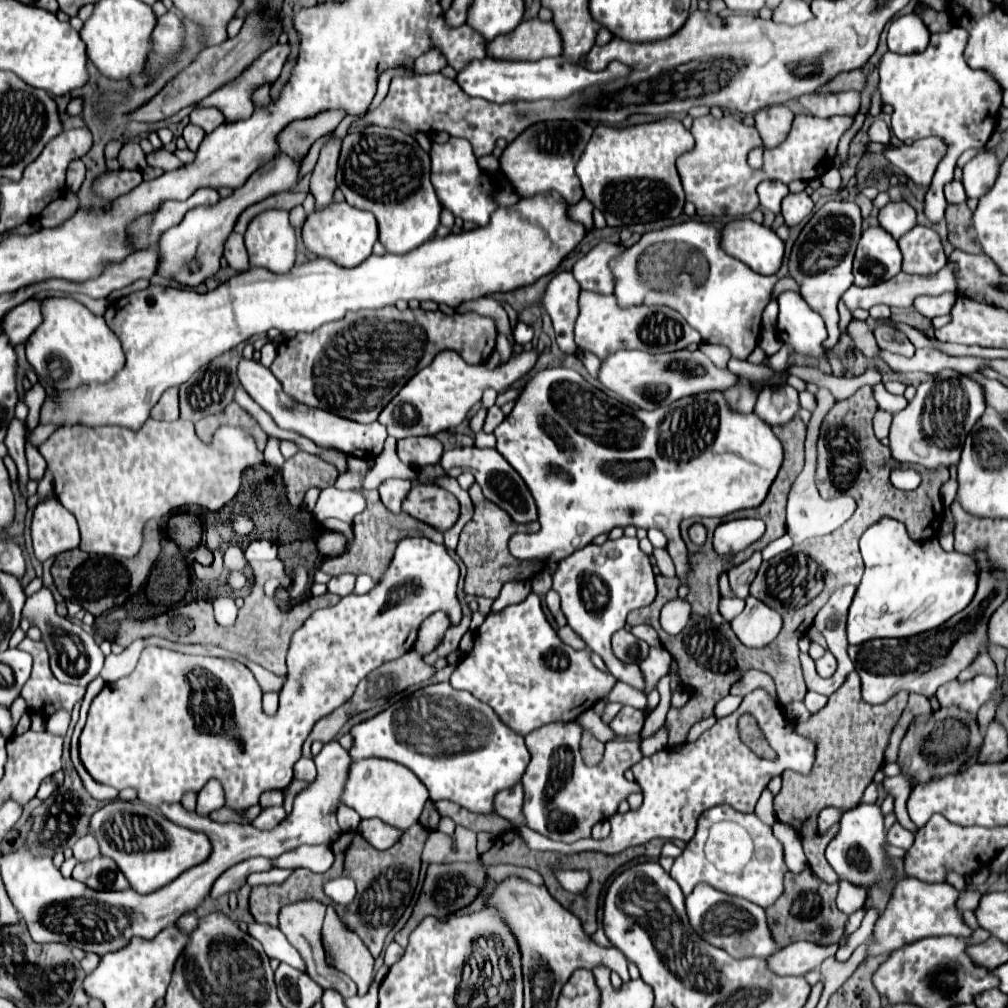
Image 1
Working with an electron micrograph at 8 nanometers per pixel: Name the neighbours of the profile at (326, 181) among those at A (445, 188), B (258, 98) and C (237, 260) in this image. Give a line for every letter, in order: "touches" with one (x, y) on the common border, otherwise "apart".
A: apart
B: apart
C: apart

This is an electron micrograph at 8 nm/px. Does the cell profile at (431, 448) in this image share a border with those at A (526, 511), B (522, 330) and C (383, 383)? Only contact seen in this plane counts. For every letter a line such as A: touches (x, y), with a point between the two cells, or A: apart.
A: touches (441, 455)
B: apart
C: apart

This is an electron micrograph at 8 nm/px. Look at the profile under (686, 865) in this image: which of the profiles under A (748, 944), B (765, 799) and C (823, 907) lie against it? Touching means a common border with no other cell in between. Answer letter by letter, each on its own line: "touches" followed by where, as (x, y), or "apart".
A: touches (726, 892)
B: touches (761, 819)
C: touches (779, 893)

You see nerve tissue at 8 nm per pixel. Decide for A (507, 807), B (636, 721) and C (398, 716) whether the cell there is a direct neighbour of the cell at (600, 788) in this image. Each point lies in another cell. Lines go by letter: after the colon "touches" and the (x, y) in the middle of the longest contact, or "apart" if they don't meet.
A: touches (522, 803)
B: touches (627, 738)
C: touches (530, 757)

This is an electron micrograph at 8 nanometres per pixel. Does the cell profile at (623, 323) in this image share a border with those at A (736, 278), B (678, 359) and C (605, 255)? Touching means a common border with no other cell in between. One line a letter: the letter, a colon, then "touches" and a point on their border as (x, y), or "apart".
A: touches (655, 304)
B: touches (636, 349)
C: touches (596, 292)

